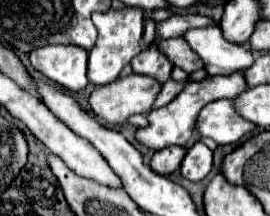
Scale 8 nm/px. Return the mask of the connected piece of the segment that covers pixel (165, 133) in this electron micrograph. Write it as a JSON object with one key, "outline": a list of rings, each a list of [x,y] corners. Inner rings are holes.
{"outline":[[[234,72],[234,74],[228,74],[228,76],[206,76],[204,80],[200,82],[188,82],[184,86],[184,90],[166,106],[158,108],[158,110],[152,110],[148,114],[148,126],[146,128],[138,128],[136,132],[136,138],[152,148],[152,150],[160,150],[160,148],[168,148],[168,146],[184,146],[184,148],[190,148],[194,142],[200,140],[200,136],[196,134],[196,128],[194,128],[194,122],[196,122],[196,114],[208,104],[208,102],[214,102],[214,100],[220,100],[220,98],[232,98],[234,94],[240,94],[248,88],[246,84],[246,78],[244,78],[244,72]]]}

